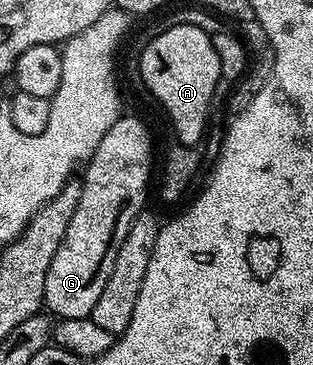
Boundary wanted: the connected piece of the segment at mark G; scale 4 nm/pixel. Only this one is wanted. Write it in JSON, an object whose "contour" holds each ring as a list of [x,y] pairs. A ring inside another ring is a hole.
{"contour":[[[121,115],[102,134],[102,142],[88,157],[83,172],[78,210],[74,210],[74,218],[66,226],[66,238],[62,238],[62,246],[58,246],[58,254],[46,270],[44,308],[62,320],[92,315],[94,302],[102,295],[110,270],[114,270],[118,246],[122,246],[130,222],[145,207],[148,179],[152,176],[152,136],[147,126],[136,116]]]}

